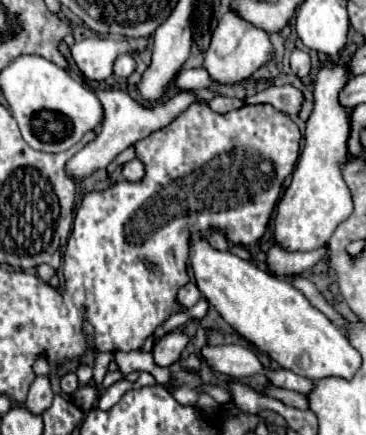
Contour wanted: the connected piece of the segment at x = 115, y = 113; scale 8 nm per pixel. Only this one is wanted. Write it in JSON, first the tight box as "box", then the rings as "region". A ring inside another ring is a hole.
{"box":[67,88,195,180],"region":[[[98,88],[95,93],[99,96],[99,100],[103,104],[103,110],[105,110],[103,128],[101,128],[101,132],[97,134],[97,138],[93,142],[89,142],[81,152],[77,152],[67,162],[67,174],[73,176],[75,180],[83,180],[93,170],[107,168],[117,158],[119,152],[129,148],[131,144],[139,142],[141,138],[149,136],[151,132],[157,132],[159,128],[165,128],[167,124],[171,124],[181,112],[185,112],[195,102],[195,94],[193,92],[179,92],[173,98],[165,100],[165,102],[157,102],[153,106],[143,106],[143,104],[135,102],[127,92],[121,92],[121,90],[103,92],[102,89]]]}

